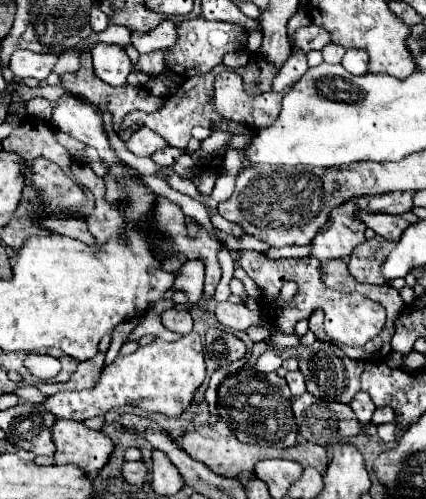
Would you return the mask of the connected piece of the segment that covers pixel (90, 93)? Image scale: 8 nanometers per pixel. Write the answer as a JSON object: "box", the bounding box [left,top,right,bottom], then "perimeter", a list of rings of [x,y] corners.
{"box":[61,50,163,132],"perimeter":[[[89,50],[81,52],[81,68],[79,68],[79,72],[75,72],[75,74],[63,74],[63,76],[61,76],[61,84],[63,84],[63,88],[65,88],[67,92],[89,100],[89,102],[95,104],[99,110],[109,110],[109,112],[113,114],[115,132],[121,132],[121,122],[123,122],[123,118],[125,118],[131,110],[155,112],[157,108],[163,106],[163,98],[155,98],[155,96],[149,94],[147,90],[143,92],[143,88],[139,88],[139,86],[121,86],[121,88],[113,88],[113,86],[105,84],[103,80],[97,80],[97,74],[93,72],[91,52],[89,52]]]}

